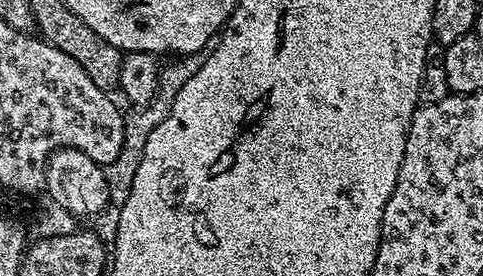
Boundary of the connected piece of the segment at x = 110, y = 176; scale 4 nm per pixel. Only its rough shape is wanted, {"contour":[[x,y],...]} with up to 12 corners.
{"contour":[[211,50],[176,57],[159,71],[152,102],[124,117],[121,152],[103,167],[110,205],[93,222],[115,241],[153,128],[201,72]]}

